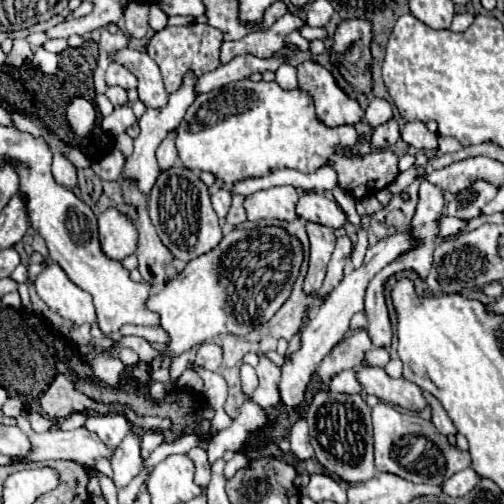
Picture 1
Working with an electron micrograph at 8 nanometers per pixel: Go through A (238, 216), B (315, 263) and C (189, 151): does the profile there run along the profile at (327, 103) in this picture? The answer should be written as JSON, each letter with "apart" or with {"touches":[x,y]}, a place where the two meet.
{"A":"apart","B":"apart","C":{"touches":[315,112]}}

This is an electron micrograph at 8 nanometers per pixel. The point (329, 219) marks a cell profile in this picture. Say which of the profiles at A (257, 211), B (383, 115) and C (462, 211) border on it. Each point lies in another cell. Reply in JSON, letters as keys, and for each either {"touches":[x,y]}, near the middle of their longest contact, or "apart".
{"A":{"touches":[296,205]},"B":"apart","C":"apart"}

